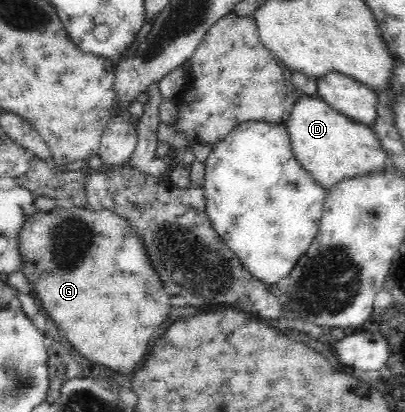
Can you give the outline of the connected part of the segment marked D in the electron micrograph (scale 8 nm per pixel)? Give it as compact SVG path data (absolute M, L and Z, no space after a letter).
M302 96L293 103L285 122L292 153L298 163L323 188L359 174L378 174L387 168L387 153L383 150L372 127L352 121L331 108L321 97Z

